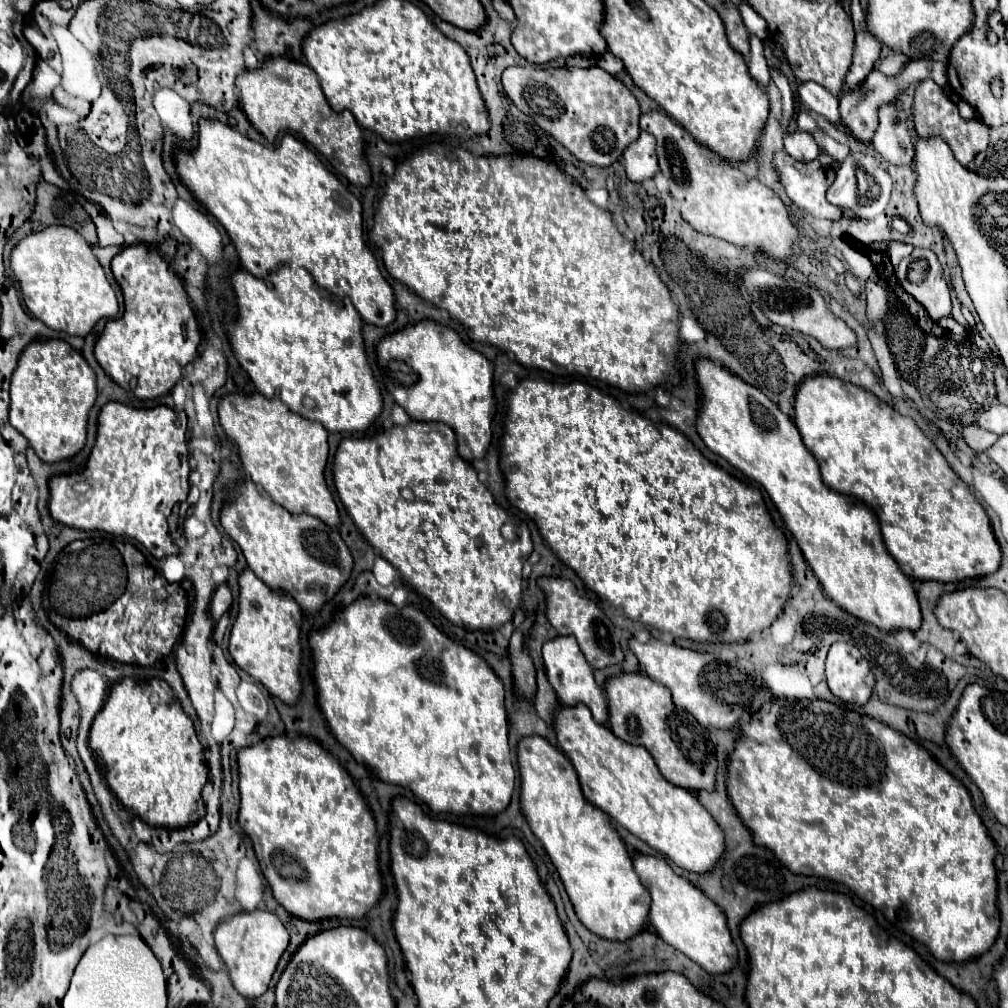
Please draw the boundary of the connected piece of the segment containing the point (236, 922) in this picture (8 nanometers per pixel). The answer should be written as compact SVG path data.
M256 909L250 913L238 913L226 923L218 925L214 931L214 941L234 989L246 999L258 999L266 993L278 959L288 947L288 931L274 913Z

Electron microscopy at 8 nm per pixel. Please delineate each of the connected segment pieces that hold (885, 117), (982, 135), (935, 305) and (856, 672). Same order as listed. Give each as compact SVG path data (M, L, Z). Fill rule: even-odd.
M892 103L880 107L880 125L874 133L872 145L880 159L888 165L910 165L914 157L912 131L906 125L906 115Z
M930 79L922 81L916 87L916 91L914 91L912 121L914 121L914 127L916 127L916 131L918 131L920 137L930 137L930 135L942 137L948 143L954 159L958 163L962 163L962 165L968 165L970 161L974 161L976 155L982 153L988 147L988 143L990 143L990 127L984 125L984 123L978 123L978 121L966 121L966 119L962 119L960 113L958 113L956 103L952 103L942 93L942 89L934 81L930 81Z
M914 249L910 257L902 259L898 267L898 279L906 289L906 293L910 293L928 311L932 321L940 321L942 317L950 315L952 305L950 305L948 285L942 277L942 267L932 251ZM916 263L920 263L920 267L924 269L924 279L920 281L912 281L908 277L910 269L918 267Z
M842 643L830 647L826 659L826 681L830 691L842 701L864 705L876 685L876 677L856 645Z

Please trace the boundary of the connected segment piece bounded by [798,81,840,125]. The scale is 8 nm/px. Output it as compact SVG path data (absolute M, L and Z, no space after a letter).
M798 81L798 97L802 105L816 113L826 117L832 123L840 123L840 113L838 113L838 97L834 97L830 91L826 91L818 83L800 83Z

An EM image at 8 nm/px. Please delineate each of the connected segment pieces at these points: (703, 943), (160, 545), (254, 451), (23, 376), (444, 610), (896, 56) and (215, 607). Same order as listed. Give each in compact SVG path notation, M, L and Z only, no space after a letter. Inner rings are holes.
M636 855L632 859L632 863L634 863L634 871L638 873L642 885L648 889L648 893L652 897L650 925L662 937L662 941L666 941L670 947L674 947L680 953L684 953L686 957L690 957L694 963L698 963L708 973L726 973L726 971L730 971L736 965L736 947L732 943L732 937L730 937L728 927L726 927L726 917L720 911L720 907L714 901L710 901L698 887L690 885L690 881L678 877L662 857Z
M108 403L98 417L98 433L94 449L80 473L50 477L50 517L78 531L104 531L122 535L142 543L152 557L162 559L176 553L174 541L180 537L182 523L188 511L188 445L186 445L186 415L174 413L168 407L134 409L120 403Z
M230 393L230 395L226 395L220 401L218 415L220 415L220 425L226 433L226 437L238 449L238 457L240 457L244 469L248 471L248 477L256 485L262 485L278 505L282 505L284 509L288 509L290 513L296 513L296 515L308 513L312 517L318 517L330 527L336 527L340 523L338 507L336 507L336 503L326 487L326 481L324 481L324 467L326 467L326 459L328 459L328 431L322 427L322 423L308 421L306 417L288 411L288 407L282 401L266 399L258 393L252 393L252 395Z
M36 339L20 355L10 385L10 425L20 431L34 453L56 463L74 457L86 441L88 411L96 401L96 375L84 357L60 339Z
M410 421L408 425L396 425L374 437L342 441L334 455L332 471L338 497L358 531L394 569L398 569L402 579L430 599L448 621L468 631L486 631L502 627L520 611L520 559L532 553L528 527L524 527L516 541L506 541L502 537L500 529L508 521L508 515L478 479L478 473L458 455L454 431L448 425Z
M893 51L880 64L879 70L885 76L893 76L900 72L901 68L909 61L909 58L902 53Z
M220 585L220 587L216 589L216 593L214 593L212 603L210 603L210 617L212 617L212 621L218 621L218 619L228 611L230 603L232 603L232 593L230 593L230 589L228 589L226 585Z

